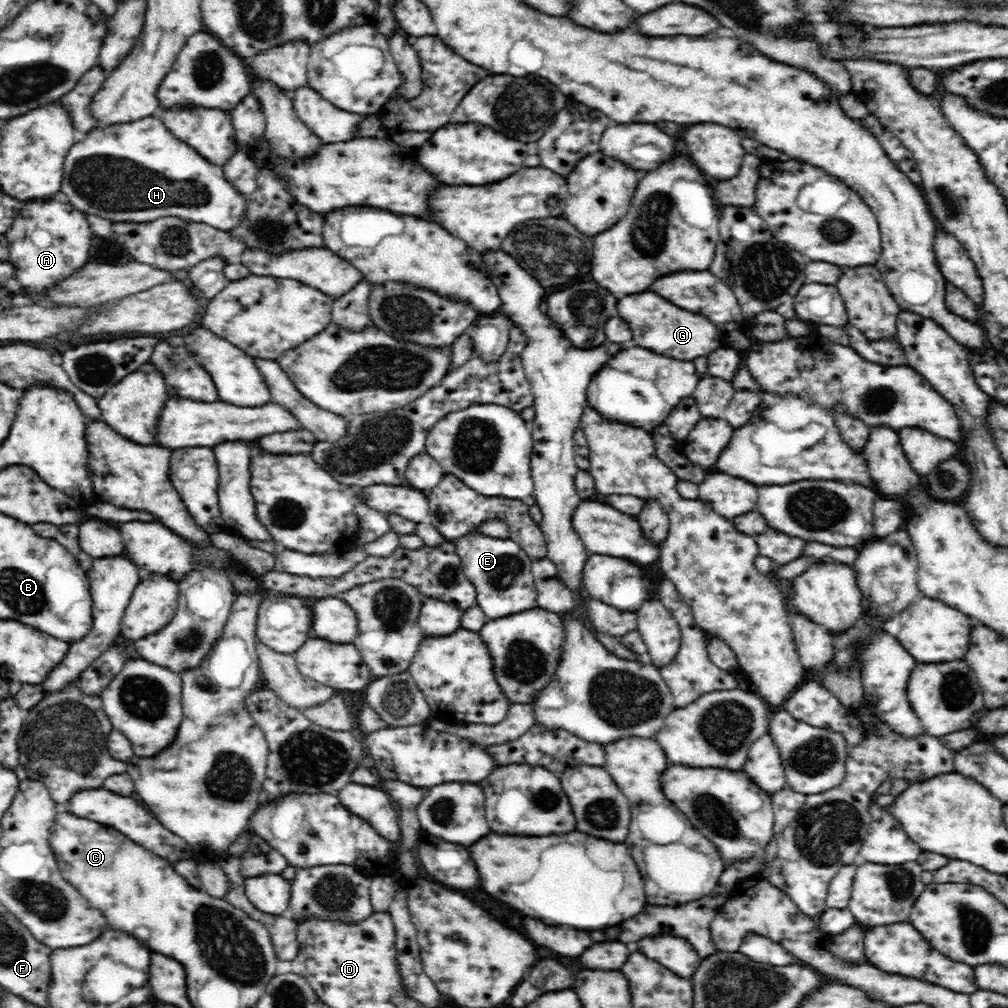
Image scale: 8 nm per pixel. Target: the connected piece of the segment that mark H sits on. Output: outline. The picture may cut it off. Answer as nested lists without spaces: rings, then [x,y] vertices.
[[[147,116],[129,123],[96,127],[82,142],[74,143],[65,156],[61,184],[61,192],[68,202],[80,212],[96,214],[113,222],[150,223],[150,220],[160,219],[160,216],[179,216],[222,231],[230,232],[238,228],[246,214],[247,200],[244,195],[227,180],[222,167],[208,162],[194,148],[174,138],[162,122]]]

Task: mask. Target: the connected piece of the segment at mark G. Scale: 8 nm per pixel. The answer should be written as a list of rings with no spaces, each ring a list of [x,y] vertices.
[[[654,292],[624,296],[618,302],[618,316],[630,324],[632,336],[636,340],[634,344],[674,360],[693,362],[696,358],[707,356],[725,345],[725,331],[719,329],[712,321],[705,316],[674,306]]]

